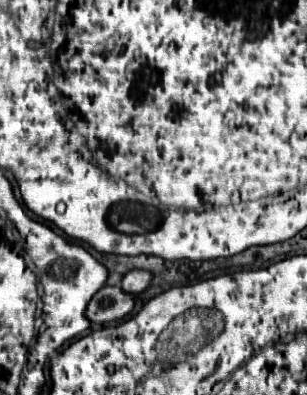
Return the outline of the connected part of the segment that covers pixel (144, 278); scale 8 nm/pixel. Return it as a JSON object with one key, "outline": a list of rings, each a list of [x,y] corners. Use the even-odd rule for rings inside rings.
{"outline":[[[134,269],[134,271],[128,271],[124,277],[122,277],[122,291],[126,293],[132,293],[132,295],[140,295],[148,285],[152,283],[152,277],[148,271],[142,271],[142,269]]]}

